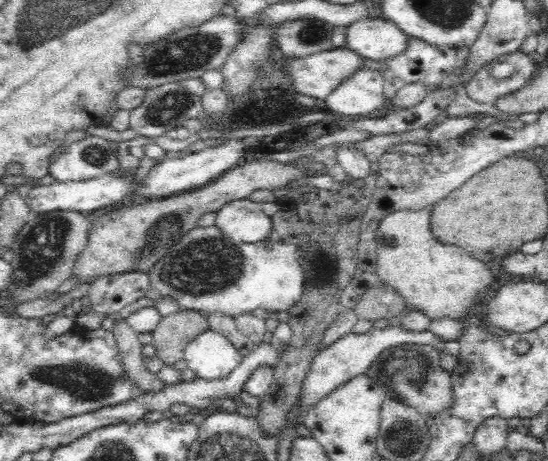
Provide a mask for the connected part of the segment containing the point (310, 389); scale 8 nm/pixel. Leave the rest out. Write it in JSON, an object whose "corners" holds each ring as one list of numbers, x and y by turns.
{"corners":[[389,325,382,329,372,327,368,332,361,334,346,333,344,337,340,337,332,345,322,348,313,357,310,367,303,377,299,393,300,399,295,401,292,409,287,413,287,425,302,422,312,405,316,405,322,397,326,397,328,393,332,393,334,389,338,389,340,385,344,385,346,381,350,381,350,379,354,379,358,375,366,375,371,363,374,363,374,360,385,349,393,348,394,345,424,344,432,345,436,349,443,351,445,349,444,343,442,342,442,338,438,338,438,336,432,334,428,329,426,331,410,331,401,326]]}

